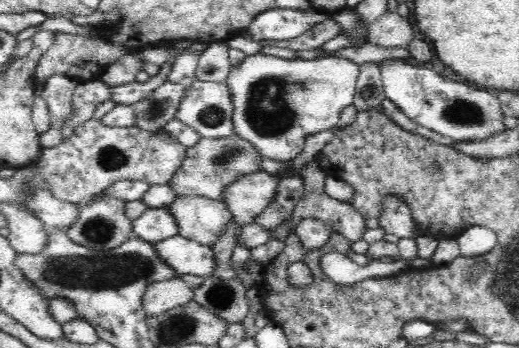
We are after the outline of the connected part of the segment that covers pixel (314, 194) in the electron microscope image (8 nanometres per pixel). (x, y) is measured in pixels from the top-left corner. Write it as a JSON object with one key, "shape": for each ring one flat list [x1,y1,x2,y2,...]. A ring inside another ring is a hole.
{"shape":[[312,160,305,164,300,170,298,179,302,186,302,196,293,209,293,214,289,220,291,228,289,234,295,233,299,223,306,218,315,218,323,221,323,223,331,227,331,232,343,235,347,240,357,241,363,236,363,232,367,230,365,225,365,217,353,209,353,205,345,203,335,198,331,198,324,189,326,173,320,168,317,160]]}

